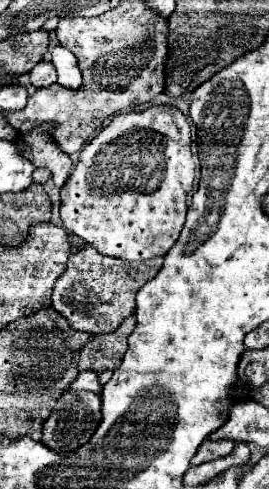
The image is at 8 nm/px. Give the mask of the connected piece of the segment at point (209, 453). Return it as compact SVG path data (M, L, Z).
M206 439L206 441L200 445L198 453L192 457L190 465L194 467L194 465L206 463L206 461L214 461L214 459L226 457L226 455L230 455L230 453L232 453L234 445L236 445L236 443L234 443L234 441L230 441L230 439L220 439L220 441L212 441L212 439Z

